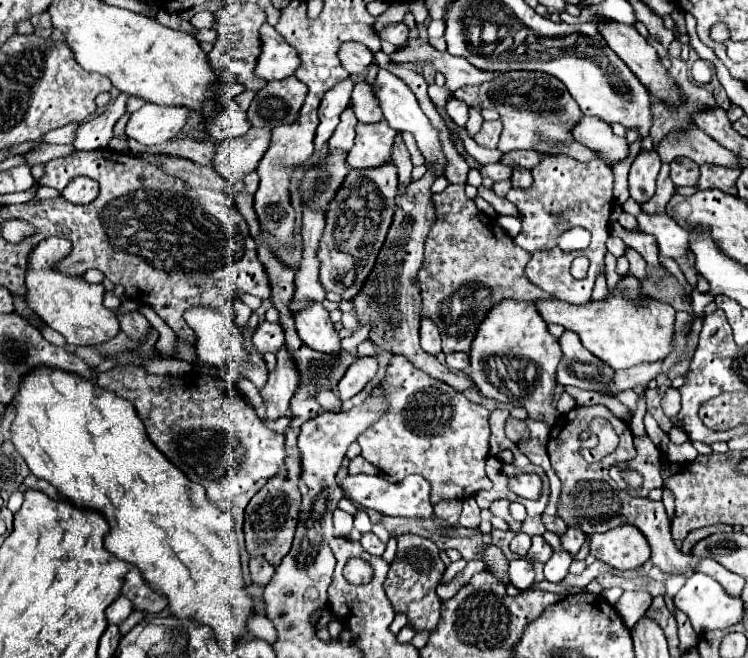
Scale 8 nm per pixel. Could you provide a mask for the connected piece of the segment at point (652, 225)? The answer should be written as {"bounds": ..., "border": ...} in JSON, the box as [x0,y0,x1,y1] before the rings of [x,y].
{"bounds":[636,212,690,260],"border":[[[640,212],[636,216],[636,220],[638,220],[640,231],[656,236],[662,256],[676,260],[690,252],[690,238],[688,238],[686,230],[682,230],[670,216],[666,216],[666,214],[648,216],[648,214]]]}

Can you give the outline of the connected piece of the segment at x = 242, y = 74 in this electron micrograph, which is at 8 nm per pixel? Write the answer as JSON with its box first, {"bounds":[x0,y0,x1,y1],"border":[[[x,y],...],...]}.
{"bounds":[208,2,266,92],"border":[[[234,2],[234,4],[228,4],[228,6],[224,6],[224,8],[214,12],[214,16],[215,24],[213,28],[216,30],[218,42],[214,44],[212,52],[208,54],[212,70],[218,74],[218,78],[224,84],[240,82],[240,84],[244,84],[246,90],[256,90],[256,92],[262,90],[262,86],[266,86],[266,82],[256,78],[252,74],[252,70],[254,70],[256,58],[260,54],[260,34],[258,34],[258,28],[266,20],[266,14],[254,2],[244,2],[244,4]]]}

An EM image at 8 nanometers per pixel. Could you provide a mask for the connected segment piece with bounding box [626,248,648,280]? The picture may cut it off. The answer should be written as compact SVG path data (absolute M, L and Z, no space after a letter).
M626 248L626 258L628 258L628 262L630 262L630 272L636 276L636 278L646 278L648 274L646 274L646 262L644 262L644 258L636 252L636 250L632 250L632 248Z

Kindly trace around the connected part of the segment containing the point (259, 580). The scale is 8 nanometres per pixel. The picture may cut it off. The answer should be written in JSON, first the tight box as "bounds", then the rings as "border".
{"bounds":[250,558,274,586],"border":[[[250,558],[250,578],[256,586],[266,586],[274,574],[274,566],[270,566],[264,558]]]}

